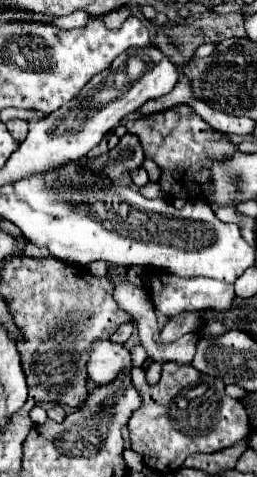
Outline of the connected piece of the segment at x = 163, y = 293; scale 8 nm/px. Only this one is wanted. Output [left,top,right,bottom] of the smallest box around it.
[146,272,236,318]

